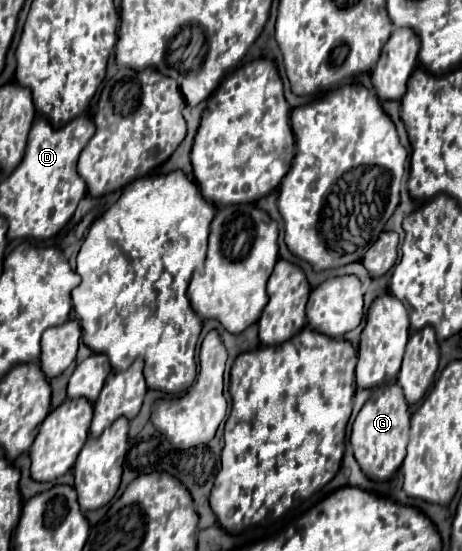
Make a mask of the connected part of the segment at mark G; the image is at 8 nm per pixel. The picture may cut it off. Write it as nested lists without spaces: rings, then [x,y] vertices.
[[[398,384],[376,386],[368,402],[362,406],[358,418],[354,420],[350,436],[354,458],[370,480],[388,480],[400,468],[406,456],[408,428],[410,428],[410,410],[400,386]]]

